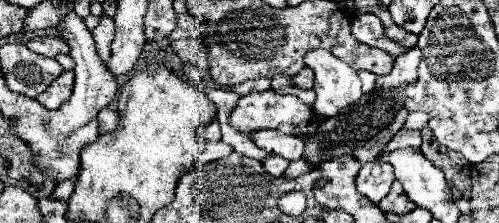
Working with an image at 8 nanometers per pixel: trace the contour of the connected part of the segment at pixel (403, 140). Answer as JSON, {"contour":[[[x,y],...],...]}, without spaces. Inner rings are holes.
{"contour":[[[400,129],[392,141],[384,147],[386,149],[420,149],[420,133],[410,133],[406,129]]]}

